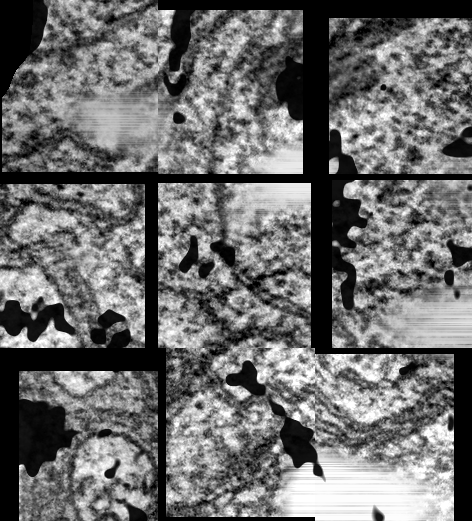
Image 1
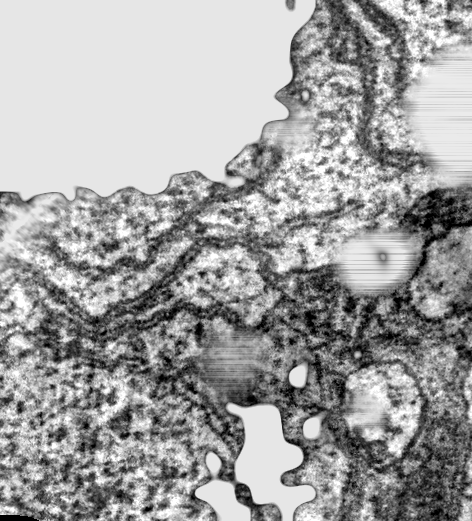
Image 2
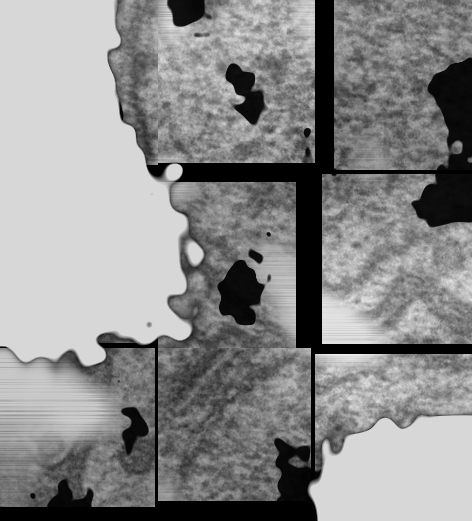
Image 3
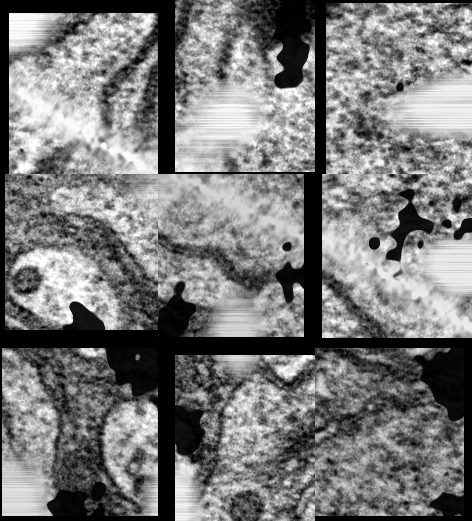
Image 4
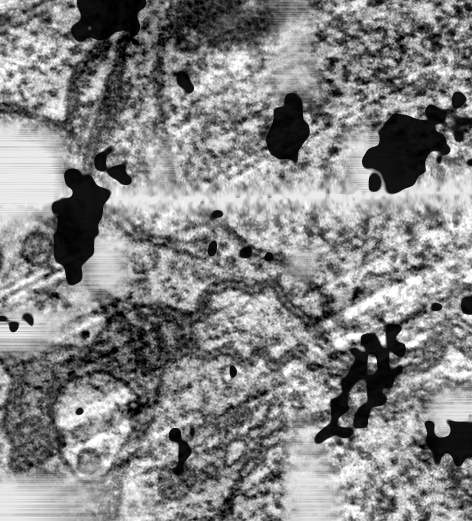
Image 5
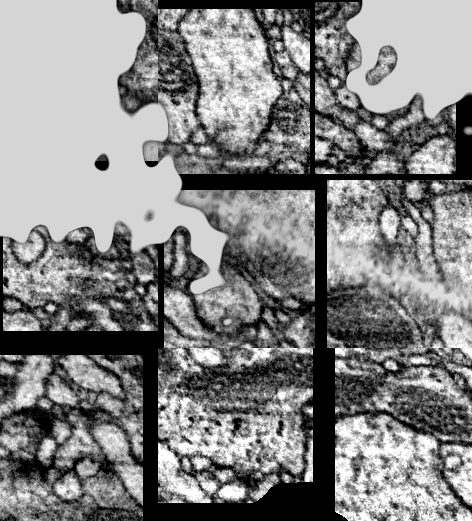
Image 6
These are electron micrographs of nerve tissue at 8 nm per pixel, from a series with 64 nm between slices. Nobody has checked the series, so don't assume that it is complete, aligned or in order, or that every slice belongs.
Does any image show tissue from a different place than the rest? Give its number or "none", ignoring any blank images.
6

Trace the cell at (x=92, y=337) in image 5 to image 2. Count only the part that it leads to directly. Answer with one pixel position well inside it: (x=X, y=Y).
(x=460, y=270)

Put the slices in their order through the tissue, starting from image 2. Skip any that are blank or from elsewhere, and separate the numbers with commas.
2, 4, 1, 3, 5

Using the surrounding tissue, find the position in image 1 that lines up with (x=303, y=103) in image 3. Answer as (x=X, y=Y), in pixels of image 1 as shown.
(x=414, y=209)

